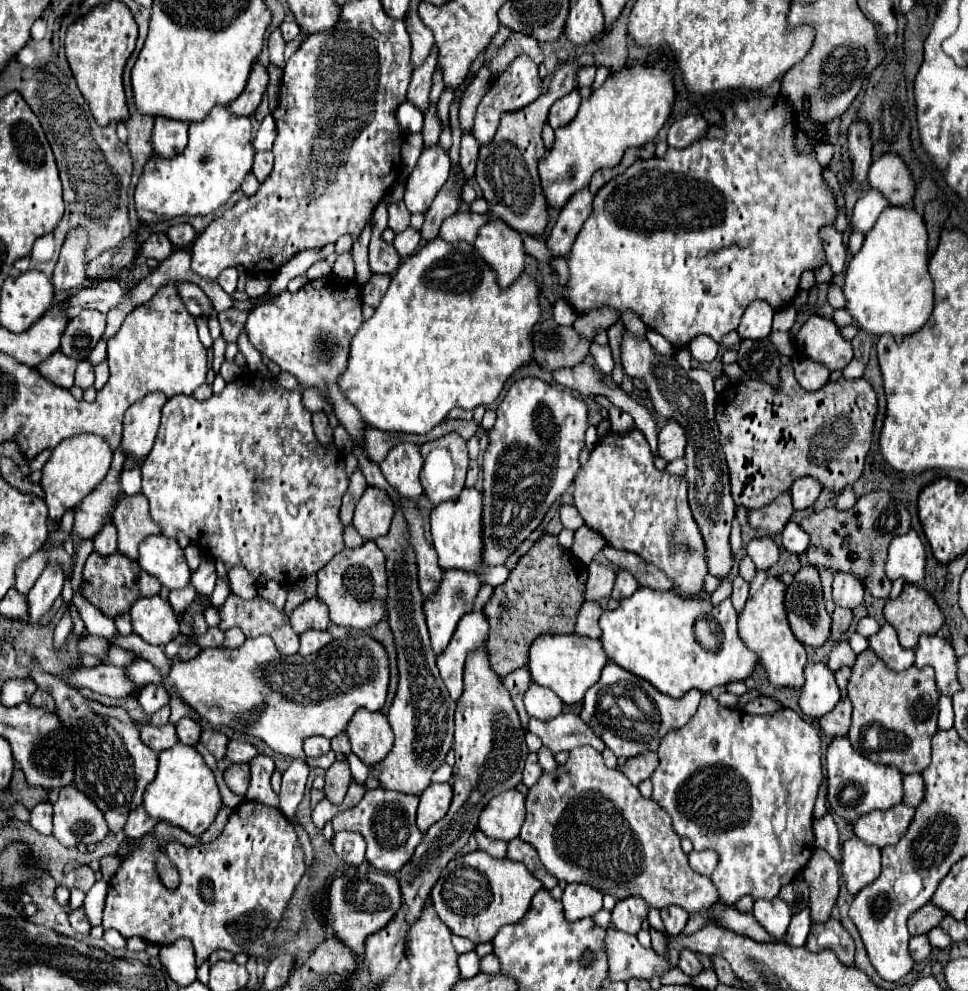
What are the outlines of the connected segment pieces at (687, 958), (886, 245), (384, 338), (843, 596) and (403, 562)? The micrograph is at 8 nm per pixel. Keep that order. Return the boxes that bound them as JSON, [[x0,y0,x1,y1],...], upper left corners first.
[[679,951,703,975],[843,207,935,341],[339,239,541,433],[833,571,865,609],[373,511,455,795]]

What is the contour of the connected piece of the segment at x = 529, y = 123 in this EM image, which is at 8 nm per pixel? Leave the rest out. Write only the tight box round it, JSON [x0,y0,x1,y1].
[475,53,595,237]

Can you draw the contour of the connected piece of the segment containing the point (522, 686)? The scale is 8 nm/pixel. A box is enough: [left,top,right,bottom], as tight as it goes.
[501,667,531,731]

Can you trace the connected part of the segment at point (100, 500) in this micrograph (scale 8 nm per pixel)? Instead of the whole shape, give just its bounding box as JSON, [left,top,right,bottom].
[71,445,125,539]

